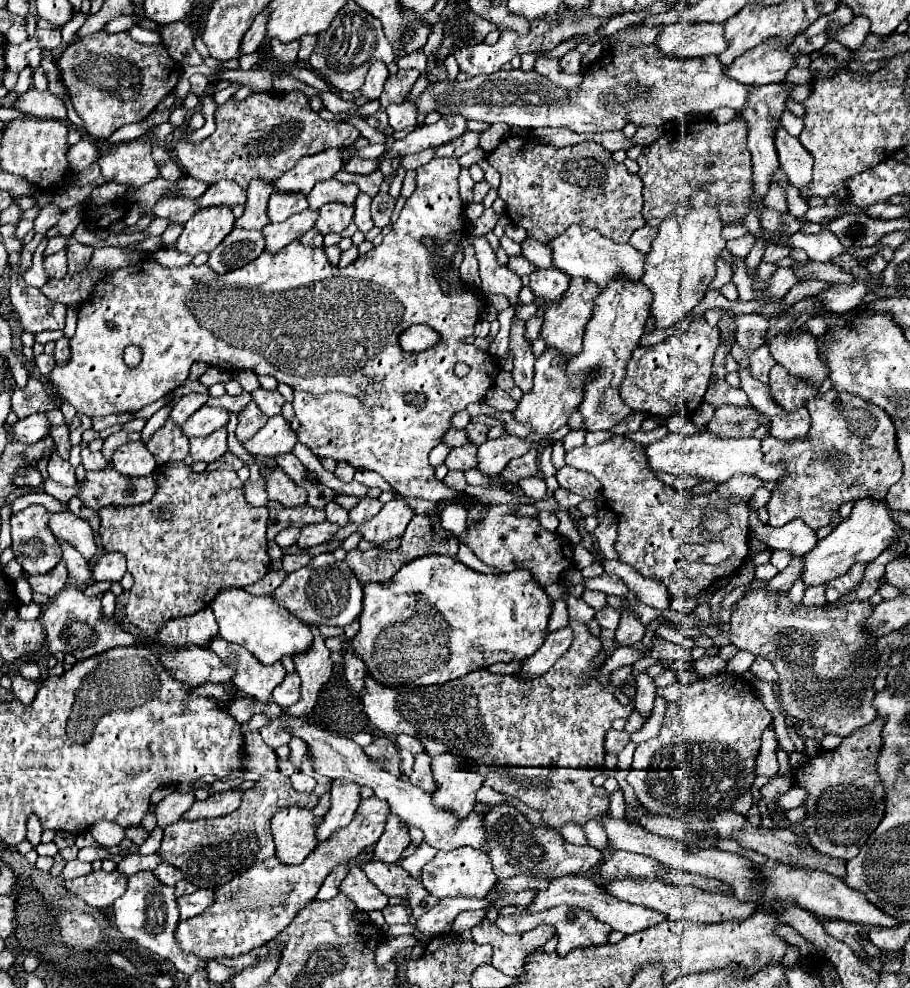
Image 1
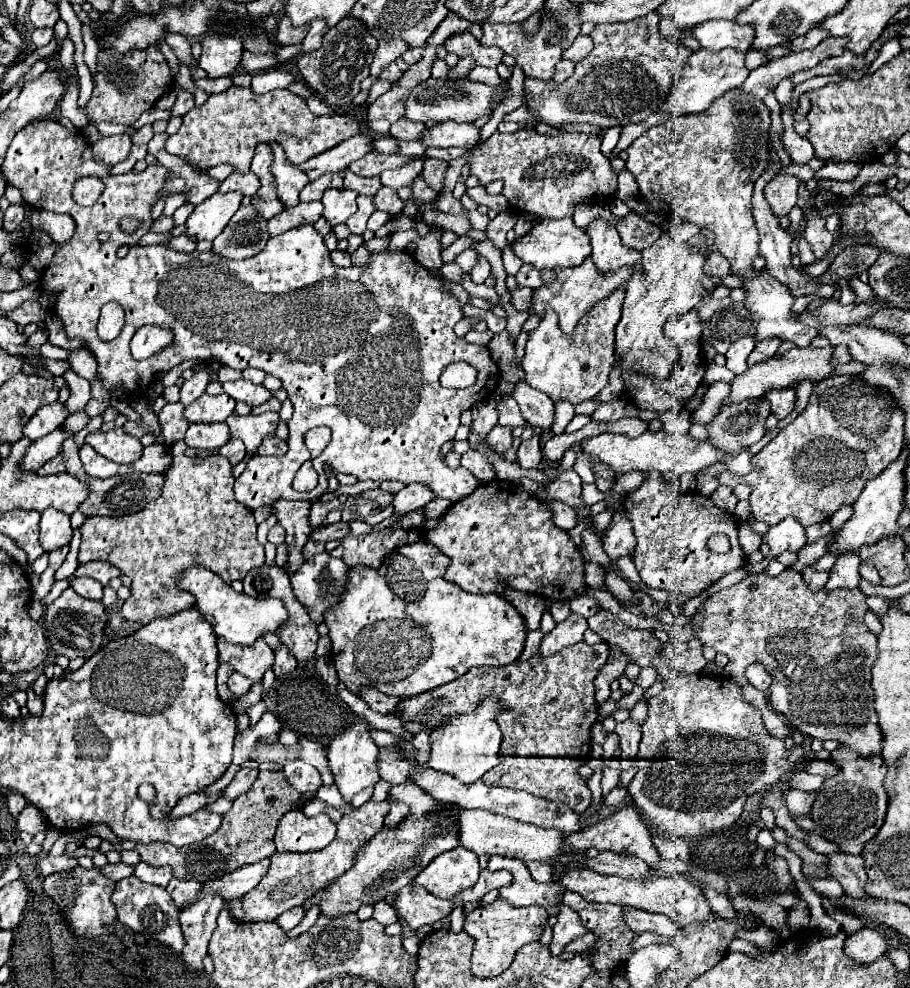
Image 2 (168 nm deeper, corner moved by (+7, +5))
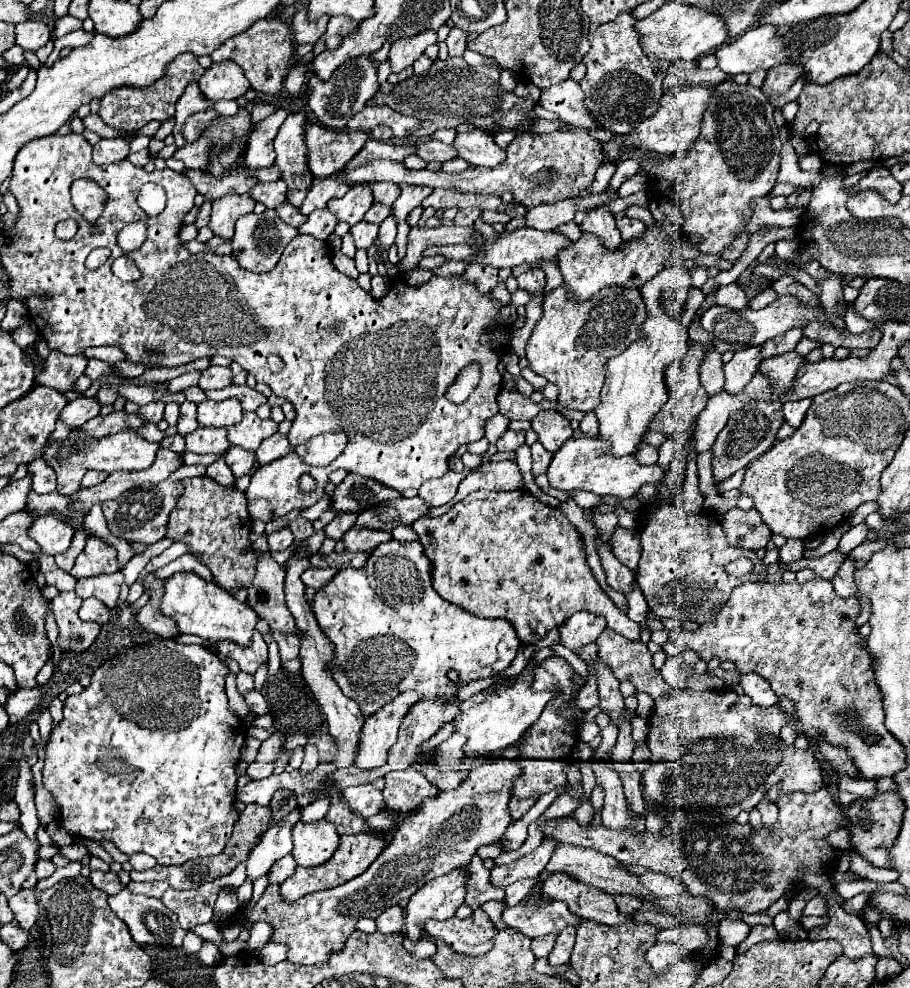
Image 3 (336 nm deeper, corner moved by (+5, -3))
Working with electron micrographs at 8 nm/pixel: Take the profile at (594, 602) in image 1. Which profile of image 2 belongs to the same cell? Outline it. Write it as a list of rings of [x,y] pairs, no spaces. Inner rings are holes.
[[[601,610],[591,616],[589,628],[597,632],[605,644],[627,654],[631,664],[641,668],[653,666],[657,678],[665,684],[663,690],[647,702],[649,716],[643,730],[649,732],[643,734],[637,754],[637,758],[657,760],[641,760],[627,788],[645,822],[653,824],[659,832],[663,832],[659,824],[665,826],[667,834],[681,838],[699,838],[725,830],[739,820],[747,796],[773,788],[785,774],[809,760],[803,746],[787,750],[781,738],[773,738],[767,732],[761,712],[741,698],[741,688],[727,676],[683,674],[673,670],[667,666],[673,658],[669,642],[659,642],[649,630],[629,628],[611,612]]]

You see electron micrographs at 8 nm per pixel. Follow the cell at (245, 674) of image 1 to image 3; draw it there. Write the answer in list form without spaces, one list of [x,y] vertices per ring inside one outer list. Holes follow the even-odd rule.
[[[255,630],[255,638],[253,644],[243,648],[239,644],[231,644],[231,642],[219,642],[217,644],[217,652],[225,658],[235,660],[243,672],[247,674],[255,674],[257,668],[261,668],[263,664],[267,664],[267,644],[263,640],[263,636]]]

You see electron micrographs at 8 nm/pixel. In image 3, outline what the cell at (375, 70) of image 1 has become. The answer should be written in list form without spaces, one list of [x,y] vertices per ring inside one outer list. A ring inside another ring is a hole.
[[[431,30],[421,32],[419,36],[413,36],[413,38],[393,42],[393,46],[389,50],[391,72],[401,72],[401,70],[409,68],[425,52],[425,48],[435,42],[437,42],[437,34]]]

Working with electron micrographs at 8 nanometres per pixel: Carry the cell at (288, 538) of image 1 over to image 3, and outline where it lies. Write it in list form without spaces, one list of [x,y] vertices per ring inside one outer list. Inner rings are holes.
[[[281,528],[281,530],[273,532],[273,534],[269,534],[267,542],[269,542],[269,548],[273,552],[275,550],[287,550],[291,546],[291,542],[293,542],[293,534],[291,534],[289,528]]]

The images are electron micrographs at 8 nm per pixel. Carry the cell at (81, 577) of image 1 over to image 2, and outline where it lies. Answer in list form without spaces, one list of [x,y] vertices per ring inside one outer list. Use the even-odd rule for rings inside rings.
[[[75,578],[75,580],[71,580],[71,586],[79,596],[89,598],[89,600],[101,600],[101,596],[103,596],[103,586],[91,578]]]

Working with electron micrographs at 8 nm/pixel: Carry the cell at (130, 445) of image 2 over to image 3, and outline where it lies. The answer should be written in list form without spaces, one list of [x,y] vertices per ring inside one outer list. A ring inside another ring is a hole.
[[[123,430],[123,432],[117,432],[113,436],[105,436],[101,440],[95,440],[95,442],[89,442],[89,444],[83,444],[79,446],[77,452],[71,454],[69,460],[59,462],[55,460],[55,452],[57,452],[57,444],[49,446],[47,452],[45,452],[45,460],[53,466],[53,470],[57,472],[57,492],[59,494],[71,494],[79,488],[81,484],[81,478],[85,476],[87,470],[103,470],[107,474],[111,472],[117,472],[117,470],[145,470],[153,464],[155,460],[155,452],[159,450],[159,444],[155,442],[147,442],[143,440],[141,436],[137,436],[135,432],[131,430]]]

